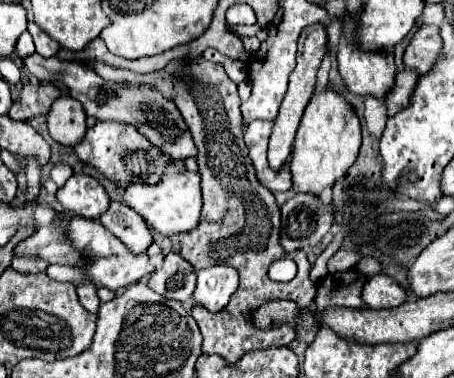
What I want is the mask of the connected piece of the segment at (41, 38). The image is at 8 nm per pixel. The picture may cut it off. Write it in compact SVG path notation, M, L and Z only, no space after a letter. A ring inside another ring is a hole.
M34 22L28 24L28 32L32 34L34 38L34 44L36 44L36 52L44 58L50 58L50 56L56 56L56 52L60 50L58 42L54 42L46 32L42 32Z

